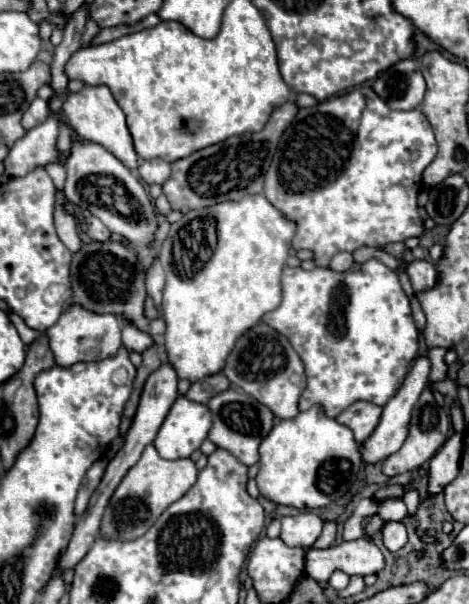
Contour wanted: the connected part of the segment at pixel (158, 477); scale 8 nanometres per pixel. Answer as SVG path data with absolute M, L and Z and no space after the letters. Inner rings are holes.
M150 444L144 448L142 458L136 466L128 470L116 492L112 494L102 524L100 524L100 538L104 540L118 540L118 542L132 542L148 532L148 528L156 522L156 518L168 508L168 504L176 502L194 482L198 476L198 468L190 458L184 460L164 460L158 456L156 448Z

